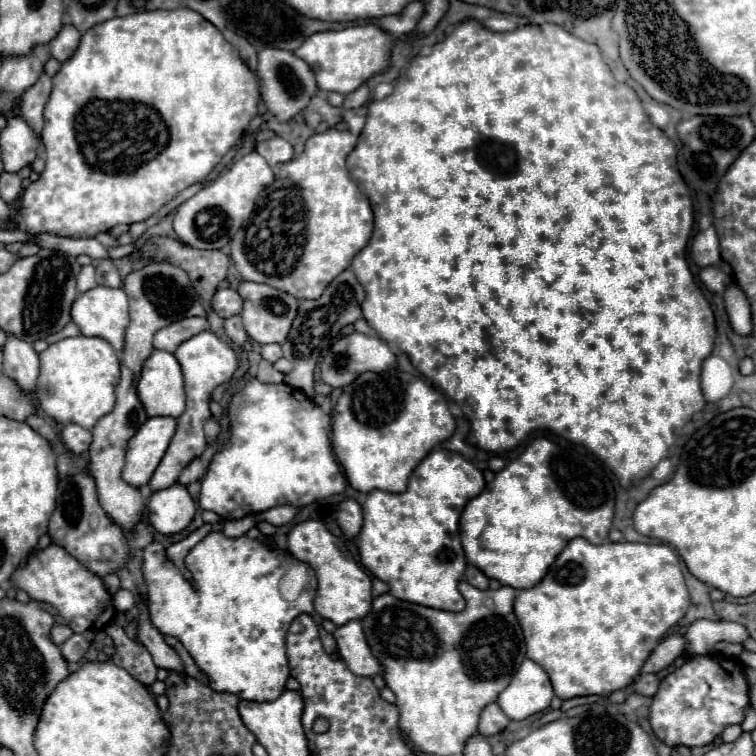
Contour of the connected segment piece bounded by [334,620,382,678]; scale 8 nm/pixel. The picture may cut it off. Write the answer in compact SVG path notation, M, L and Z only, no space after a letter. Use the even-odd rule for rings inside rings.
M352 620L352 622L336 628L334 638L336 638L342 660L354 674L372 678L382 672L382 666L380 666L380 662L376 662L376 656L372 654L370 646L364 638L362 624L358 620Z

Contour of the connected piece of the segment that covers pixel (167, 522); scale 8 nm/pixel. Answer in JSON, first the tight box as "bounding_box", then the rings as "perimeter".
{"bounding_box":[148,484,196,534],"perimeter":[[[172,484],[164,490],[152,492],[148,500],[148,520],[162,534],[182,532],[196,512],[196,504],[190,498],[186,486]]]}

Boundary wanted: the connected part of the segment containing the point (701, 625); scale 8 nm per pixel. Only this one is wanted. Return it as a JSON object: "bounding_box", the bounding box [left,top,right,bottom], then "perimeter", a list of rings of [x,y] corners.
{"bounding_box":[684,620,748,654],"perimeter":[[[696,620],[688,626],[684,634],[688,642],[690,654],[710,654],[712,640],[728,640],[734,644],[744,644],[748,638],[748,630],[738,622],[724,622],[724,620]]]}

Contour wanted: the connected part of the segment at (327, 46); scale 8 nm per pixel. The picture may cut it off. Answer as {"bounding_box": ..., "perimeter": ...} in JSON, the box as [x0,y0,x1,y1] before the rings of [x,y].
{"bounding_box":[294,24,390,94],"perimeter":[[[372,24],[352,26],[334,32],[316,32],[310,38],[306,38],[304,44],[298,50],[294,50],[294,54],[298,58],[304,58],[304,62],[312,66],[320,90],[350,94],[360,84],[364,84],[370,76],[384,72],[388,68],[388,58],[390,58],[386,50],[388,38],[390,36],[386,32],[382,32]]]}

